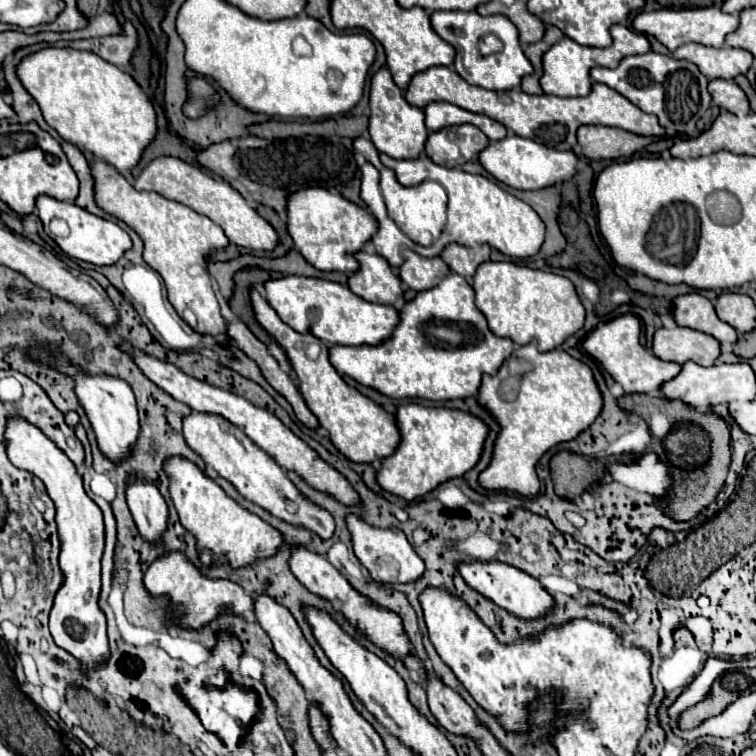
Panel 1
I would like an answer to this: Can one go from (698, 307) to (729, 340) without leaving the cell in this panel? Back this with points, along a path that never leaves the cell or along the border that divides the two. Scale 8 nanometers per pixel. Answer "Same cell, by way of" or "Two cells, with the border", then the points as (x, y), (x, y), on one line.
Same cell, by way of (712, 322)

